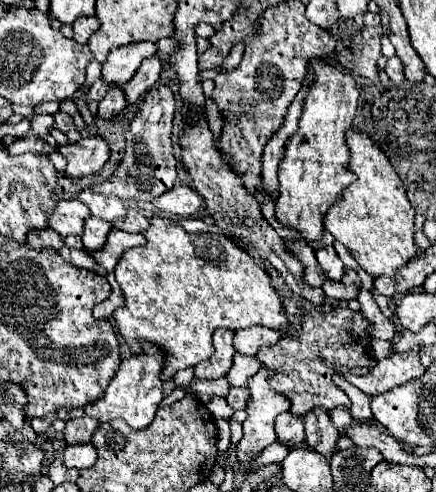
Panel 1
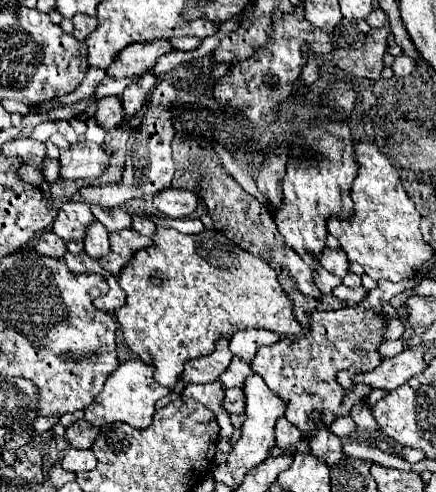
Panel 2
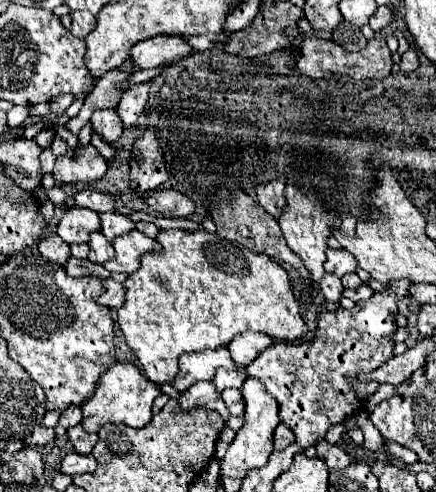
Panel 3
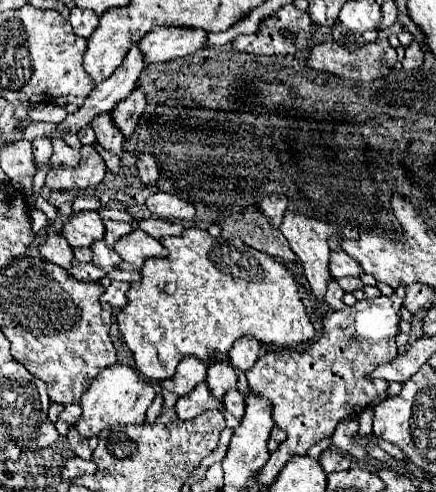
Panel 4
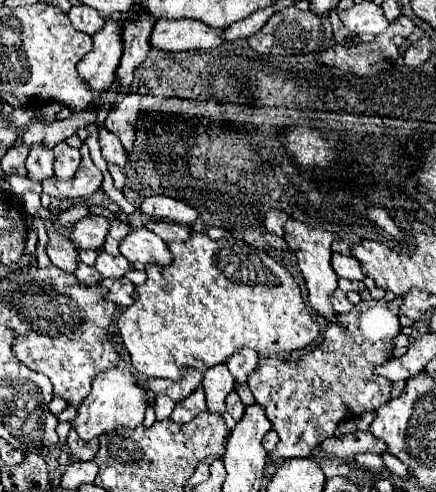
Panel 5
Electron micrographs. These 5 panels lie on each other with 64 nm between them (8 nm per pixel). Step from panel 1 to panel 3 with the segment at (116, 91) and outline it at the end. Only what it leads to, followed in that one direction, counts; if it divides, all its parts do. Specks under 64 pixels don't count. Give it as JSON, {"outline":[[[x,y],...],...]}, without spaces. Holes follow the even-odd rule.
{"outline":[[[106,108],[106,110],[96,110],[90,118],[94,130],[108,142],[108,144],[114,144],[120,134],[122,134],[122,120],[116,116],[116,110],[114,108]]]}

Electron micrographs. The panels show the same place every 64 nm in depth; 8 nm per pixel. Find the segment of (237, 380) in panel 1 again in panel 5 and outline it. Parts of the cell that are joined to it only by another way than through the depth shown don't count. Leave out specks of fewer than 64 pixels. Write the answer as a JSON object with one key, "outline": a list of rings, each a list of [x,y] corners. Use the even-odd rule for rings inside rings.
{"outline":[[[222,364],[208,368],[208,372],[204,374],[202,380],[202,388],[206,392],[206,402],[208,402],[208,412],[216,412],[222,414],[226,410],[224,400],[228,396],[230,390],[234,390],[234,380],[232,374],[228,372],[228,368]]]}

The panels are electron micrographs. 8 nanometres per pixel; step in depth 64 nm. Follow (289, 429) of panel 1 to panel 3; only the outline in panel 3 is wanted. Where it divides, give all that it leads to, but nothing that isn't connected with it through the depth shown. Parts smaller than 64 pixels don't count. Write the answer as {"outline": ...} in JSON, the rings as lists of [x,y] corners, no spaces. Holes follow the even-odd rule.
{"outline":[[[278,424],[276,430],[274,430],[274,448],[276,450],[284,450],[288,444],[292,444],[294,436],[292,436],[292,430],[288,430],[286,424]]]}

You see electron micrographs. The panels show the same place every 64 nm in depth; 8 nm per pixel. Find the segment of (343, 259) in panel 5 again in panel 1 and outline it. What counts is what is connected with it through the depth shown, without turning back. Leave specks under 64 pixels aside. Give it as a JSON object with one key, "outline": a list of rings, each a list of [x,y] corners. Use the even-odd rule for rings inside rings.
{"outline":[[[332,246],[316,250],[316,260],[318,260],[320,268],[324,270],[324,276],[328,276],[334,282],[338,282],[342,278],[344,264],[340,262],[340,258],[338,258],[338,254],[336,254],[336,250]]]}

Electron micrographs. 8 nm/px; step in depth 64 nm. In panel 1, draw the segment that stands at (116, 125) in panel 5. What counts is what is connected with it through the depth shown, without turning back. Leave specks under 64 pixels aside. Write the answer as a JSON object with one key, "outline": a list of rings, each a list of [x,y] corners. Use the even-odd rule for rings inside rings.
{"outline":[[[158,54],[152,56],[152,58],[148,58],[148,60],[144,60],[144,64],[140,64],[140,68],[132,76],[132,80],[124,86],[126,100],[130,104],[136,104],[140,100],[140,96],[144,92],[148,92],[156,84],[160,72],[162,72],[162,62],[160,62]]]}

